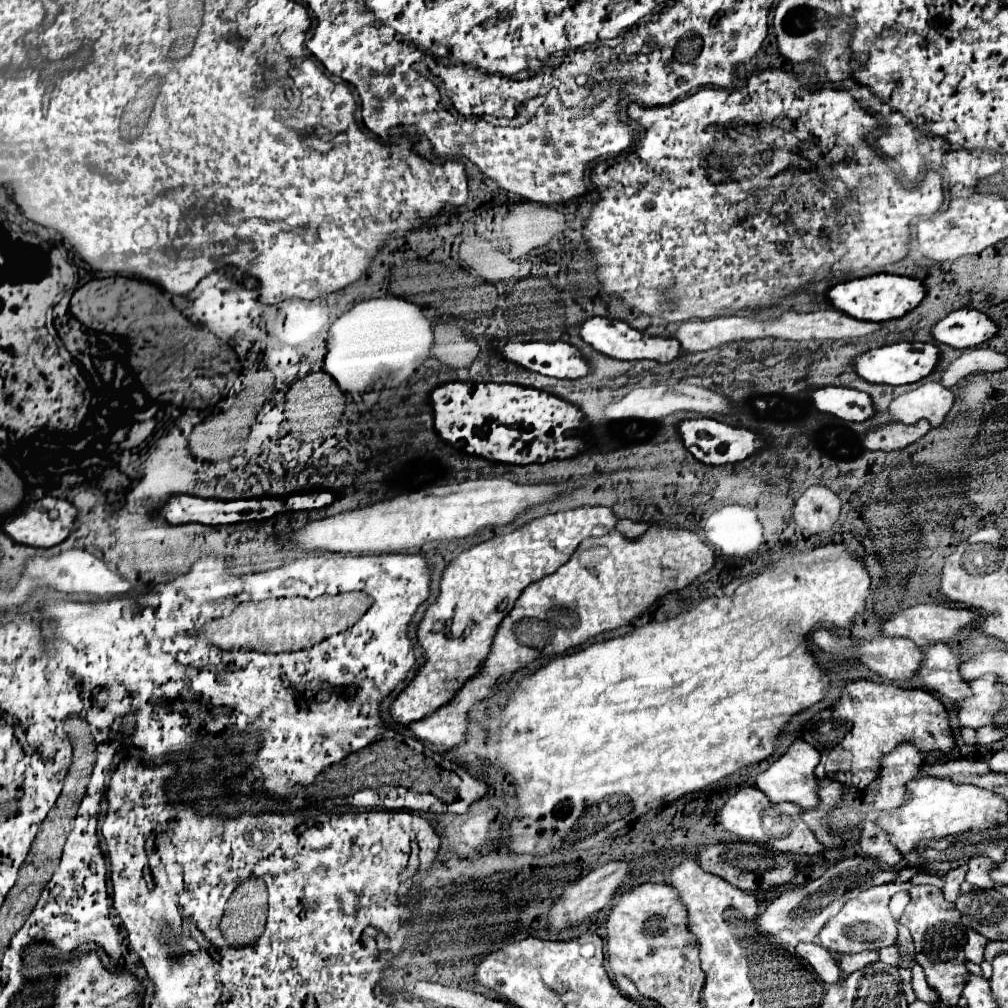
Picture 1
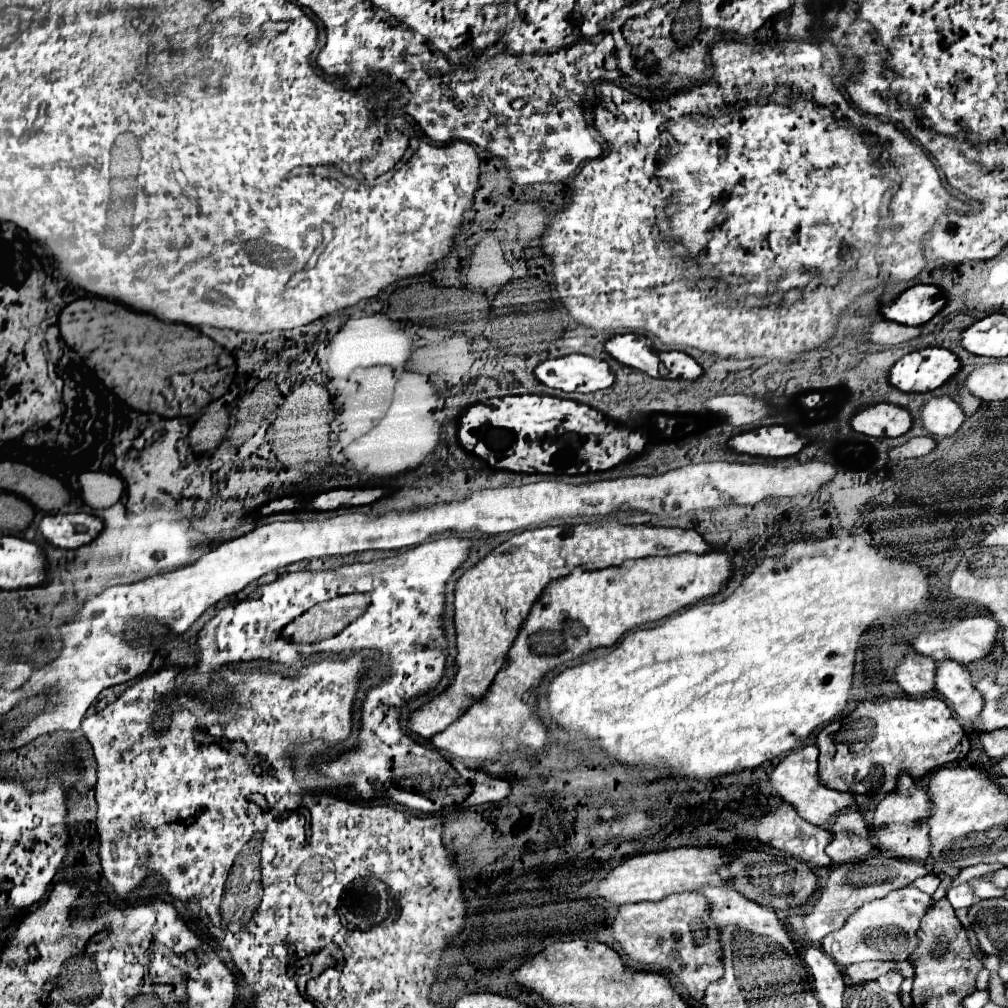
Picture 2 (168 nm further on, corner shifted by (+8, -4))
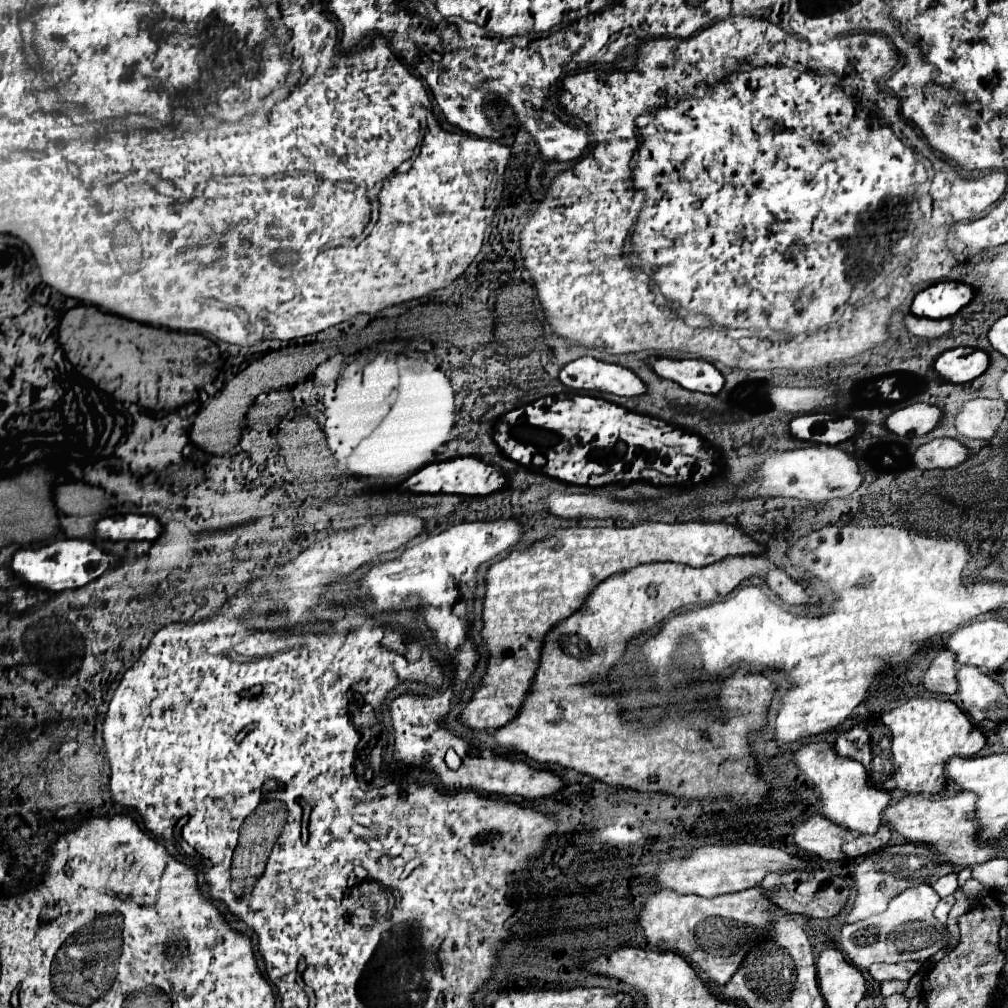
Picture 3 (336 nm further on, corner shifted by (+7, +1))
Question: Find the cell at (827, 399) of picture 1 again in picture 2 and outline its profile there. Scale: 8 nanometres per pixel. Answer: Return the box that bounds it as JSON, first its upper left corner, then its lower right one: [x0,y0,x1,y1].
[850,404,912,436]

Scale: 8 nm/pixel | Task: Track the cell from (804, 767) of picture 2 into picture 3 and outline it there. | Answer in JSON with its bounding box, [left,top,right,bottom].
[795,743,891,835]

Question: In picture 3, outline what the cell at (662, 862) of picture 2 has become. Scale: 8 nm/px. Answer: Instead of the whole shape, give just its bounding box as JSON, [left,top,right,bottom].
[657,845,817,897]

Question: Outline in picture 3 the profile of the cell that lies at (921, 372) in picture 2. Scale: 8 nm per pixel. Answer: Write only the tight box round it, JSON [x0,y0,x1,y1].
[933,347,989,383]

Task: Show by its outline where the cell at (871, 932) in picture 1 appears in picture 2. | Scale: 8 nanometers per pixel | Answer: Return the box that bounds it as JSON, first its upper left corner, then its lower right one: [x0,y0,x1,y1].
[820,886,932,966]

